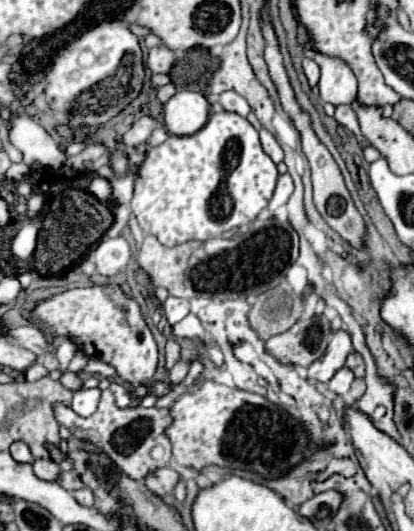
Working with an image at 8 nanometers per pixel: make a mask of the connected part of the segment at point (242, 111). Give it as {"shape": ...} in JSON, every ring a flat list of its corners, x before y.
{"shape":[[225,91,225,93,221,93,219,103,223,105,225,111,229,111,229,113,237,113,237,115,241,115,241,117,247,117,249,111,251,111,249,105,247,105,247,101,245,101,241,95,233,93,233,91]]}

